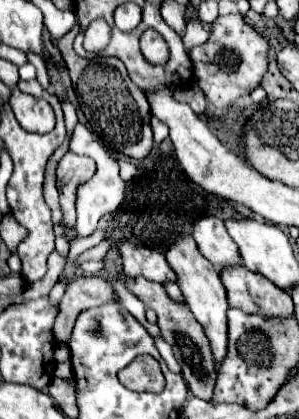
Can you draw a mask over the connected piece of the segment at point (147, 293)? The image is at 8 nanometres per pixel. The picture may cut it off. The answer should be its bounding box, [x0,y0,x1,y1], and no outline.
[113,272,217,400]

